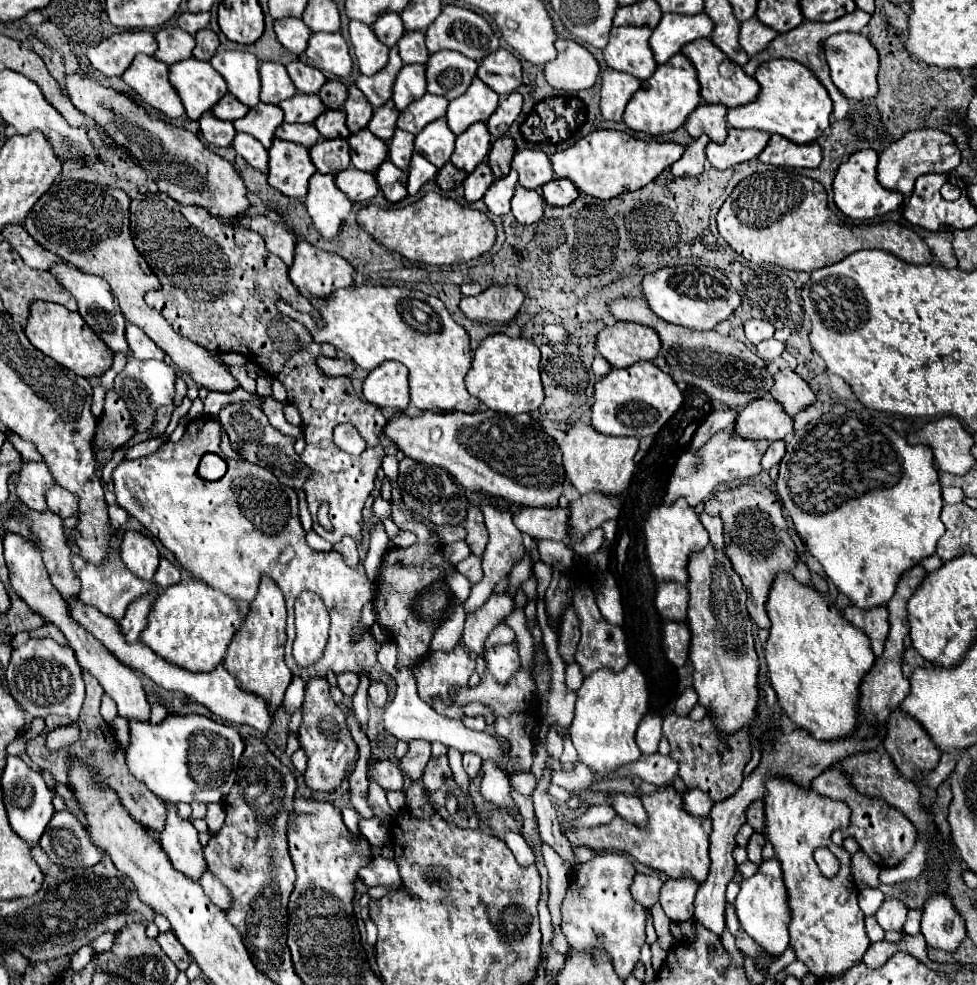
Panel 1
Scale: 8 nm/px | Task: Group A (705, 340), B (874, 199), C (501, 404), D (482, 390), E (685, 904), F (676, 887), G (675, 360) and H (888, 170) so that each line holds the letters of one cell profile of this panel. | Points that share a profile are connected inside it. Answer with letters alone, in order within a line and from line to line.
A G
B
C D
E F
H

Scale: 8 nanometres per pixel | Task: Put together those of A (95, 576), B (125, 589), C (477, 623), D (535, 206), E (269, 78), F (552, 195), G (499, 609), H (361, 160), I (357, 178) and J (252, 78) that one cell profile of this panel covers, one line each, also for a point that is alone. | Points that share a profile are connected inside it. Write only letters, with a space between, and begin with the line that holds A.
A B
C G
D
E
F
H
I
J

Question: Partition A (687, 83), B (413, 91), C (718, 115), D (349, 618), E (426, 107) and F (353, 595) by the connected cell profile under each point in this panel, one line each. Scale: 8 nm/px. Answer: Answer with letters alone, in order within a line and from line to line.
A
B
C
D F
E

